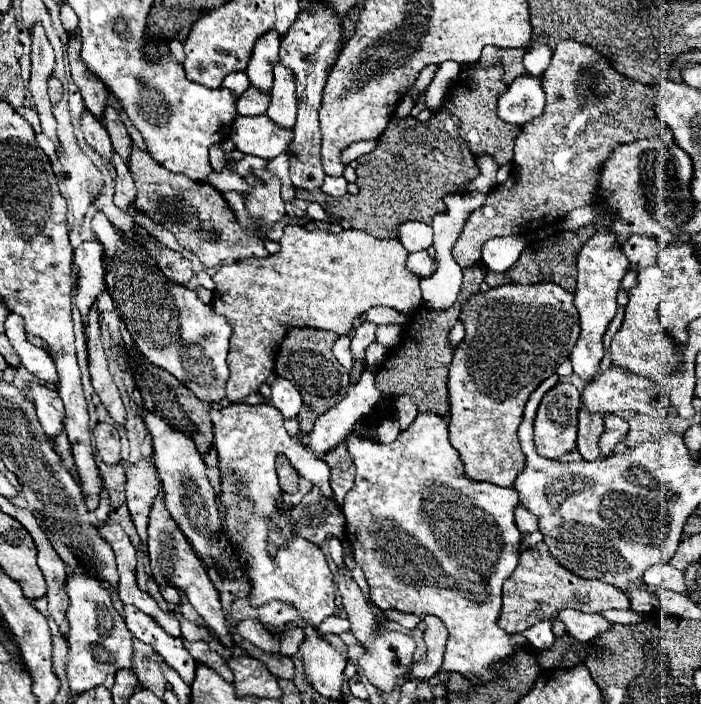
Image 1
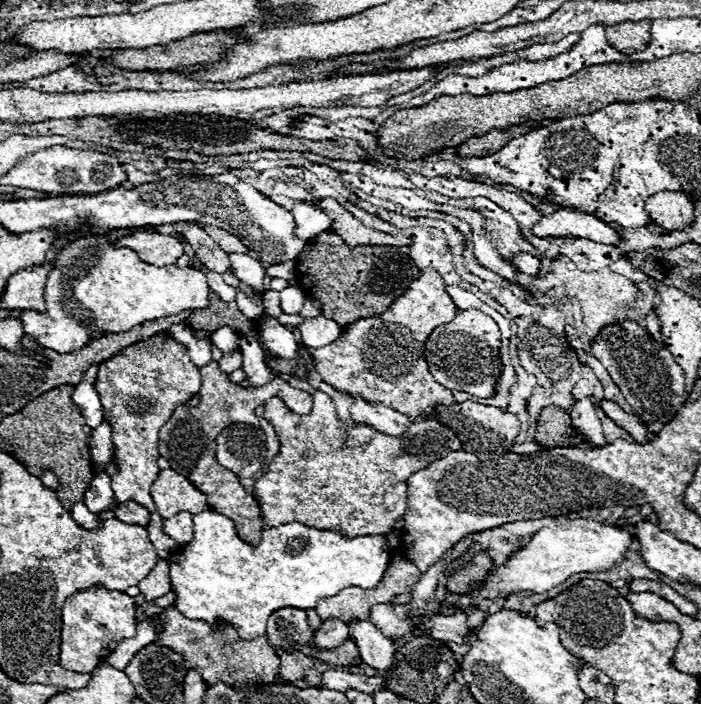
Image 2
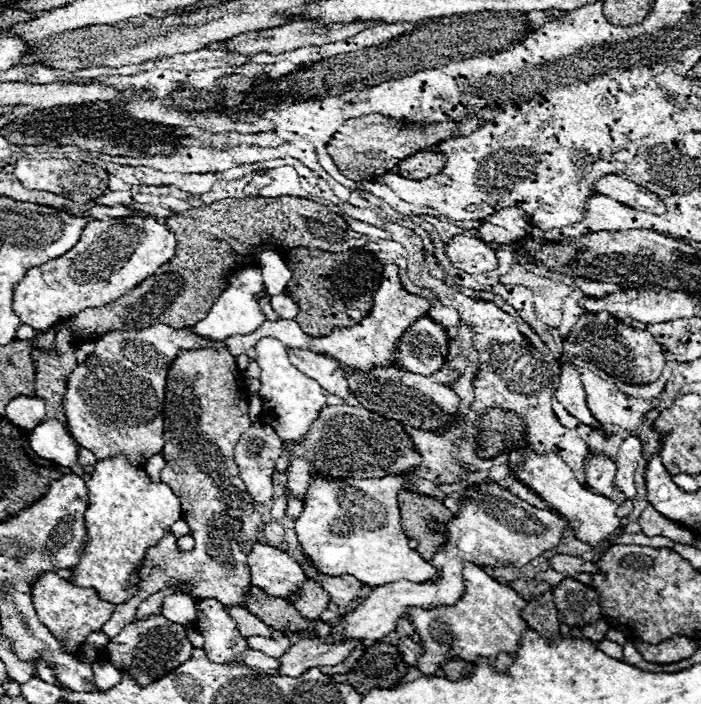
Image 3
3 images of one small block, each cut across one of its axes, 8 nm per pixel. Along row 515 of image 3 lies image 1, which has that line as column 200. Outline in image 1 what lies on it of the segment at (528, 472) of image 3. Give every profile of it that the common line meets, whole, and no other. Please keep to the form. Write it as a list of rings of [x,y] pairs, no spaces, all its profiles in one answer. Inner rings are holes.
[[[156,496],[150,512],[148,512],[148,552],[150,552],[150,568],[152,568],[152,578],[156,580],[156,584],[160,588],[172,584],[178,590],[182,590],[190,604],[194,606],[194,610],[204,618],[204,622],[212,628],[212,632],[220,638],[220,642],[228,648],[232,648],[232,636],[230,630],[226,626],[226,618],[220,610],[220,600],[218,600],[218,590],[214,588],[206,566],[202,564],[202,560],[198,558],[198,554],[192,550],[188,538],[180,532],[178,524],[174,522],[174,518],[170,516],[170,512],[164,506],[162,496]]]

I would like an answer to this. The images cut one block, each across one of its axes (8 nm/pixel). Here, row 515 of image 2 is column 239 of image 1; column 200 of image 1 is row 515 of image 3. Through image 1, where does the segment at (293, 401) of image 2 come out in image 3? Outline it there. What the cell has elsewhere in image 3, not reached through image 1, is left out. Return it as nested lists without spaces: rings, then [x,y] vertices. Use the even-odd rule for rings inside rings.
[[[206,348],[206,350],[182,350],[178,358],[174,360],[168,378],[166,378],[166,404],[164,404],[164,448],[162,456],[166,460],[166,466],[162,468],[162,482],[172,488],[172,492],[180,498],[182,504],[182,518],[188,522],[190,532],[196,540],[196,548],[186,556],[178,552],[176,548],[176,536],[168,530],[164,540],[160,540],[154,548],[150,548],[145,554],[142,566],[136,572],[130,574],[128,584],[138,586],[138,594],[134,594],[126,604],[120,604],[112,616],[104,624],[106,636],[116,636],[122,632],[126,624],[134,620],[136,608],[152,594],[178,584],[182,590],[186,590],[188,596],[204,598],[204,596],[218,596],[218,600],[224,606],[244,606],[244,598],[248,590],[252,588],[250,580],[250,568],[248,568],[248,554],[252,546],[258,542],[260,528],[264,526],[264,518],[256,514],[254,500],[248,494],[238,466],[234,462],[234,446],[240,438],[240,434],[252,426],[252,420],[248,416],[248,384],[242,378],[240,370],[236,368],[234,356],[226,348]]]

